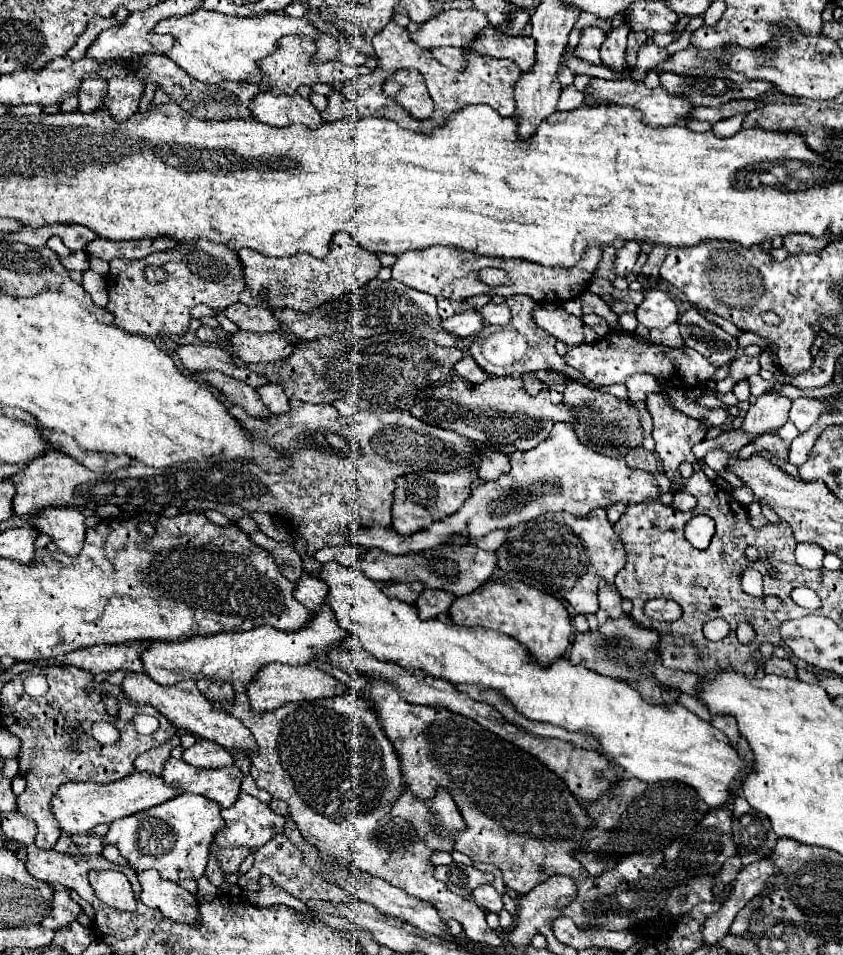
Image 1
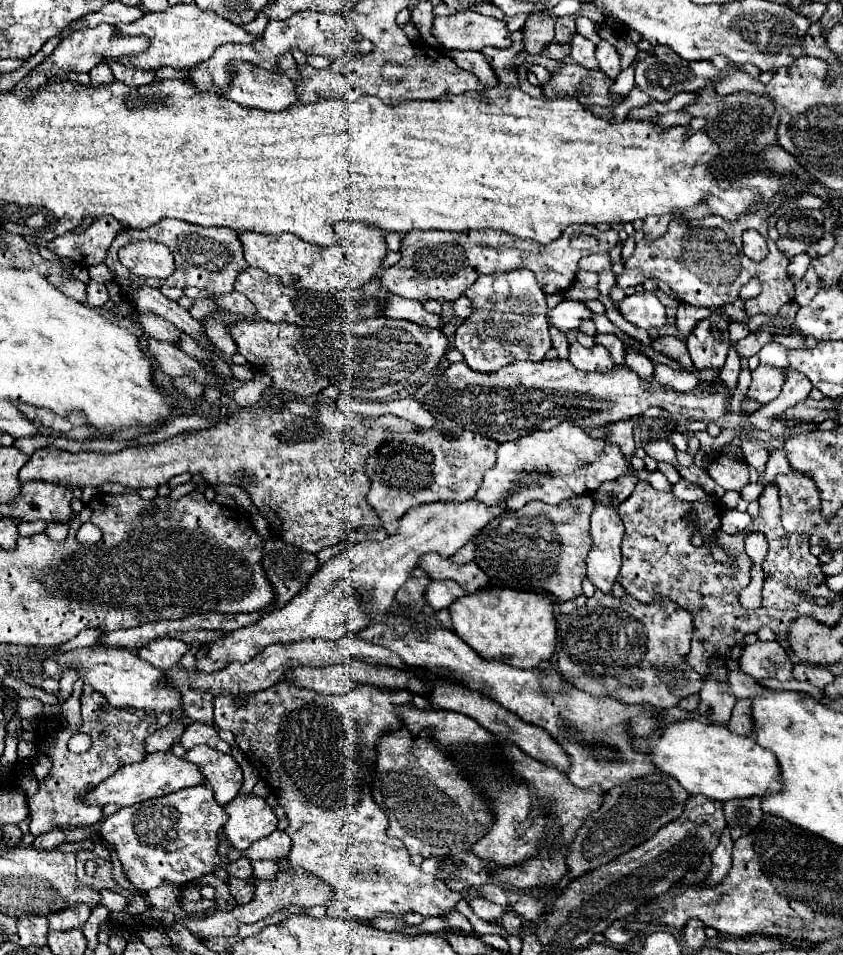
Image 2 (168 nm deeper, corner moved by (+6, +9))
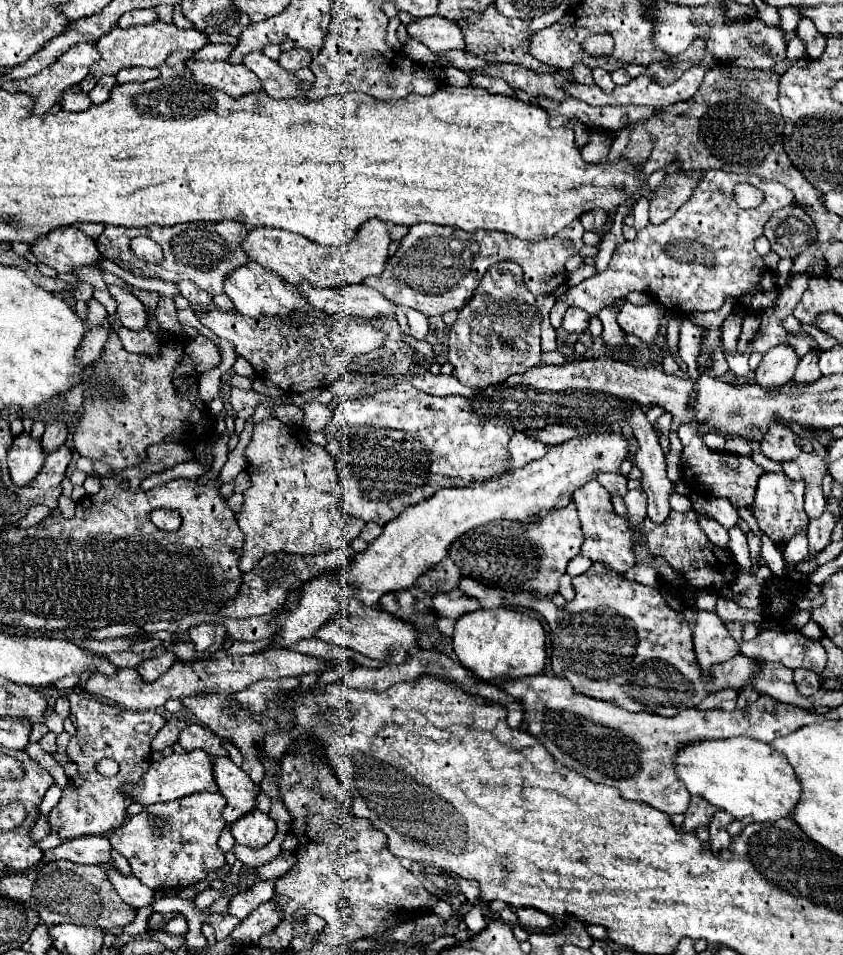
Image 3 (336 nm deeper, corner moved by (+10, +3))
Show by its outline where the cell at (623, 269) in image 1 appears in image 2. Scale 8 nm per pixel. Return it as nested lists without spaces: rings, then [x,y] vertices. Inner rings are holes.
[[[570,225],[564,231],[564,235],[550,245],[536,245],[534,241],[518,239],[508,233],[496,233],[490,229],[466,231],[466,233],[412,231],[402,239],[402,247],[400,247],[402,259],[390,269],[382,271],[380,279],[384,287],[406,299],[416,299],[422,303],[428,299],[456,301],[482,273],[530,269],[536,275],[536,281],[546,295],[564,293],[576,281],[580,259],[592,253],[592,251],[576,251],[570,247],[570,239],[574,233],[594,235],[598,239],[598,245],[602,245],[602,253],[610,253],[610,249],[618,243],[618,233],[614,229],[602,233],[592,225]]]

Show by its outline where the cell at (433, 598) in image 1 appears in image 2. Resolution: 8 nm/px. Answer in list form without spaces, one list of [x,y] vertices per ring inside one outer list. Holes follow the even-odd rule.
[[[432,579],[426,587],[424,601],[434,611],[440,611],[440,609],[448,609],[450,603],[462,595],[466,595],[466,591],[460,585],[456,585],[456,581],[434,581]]]

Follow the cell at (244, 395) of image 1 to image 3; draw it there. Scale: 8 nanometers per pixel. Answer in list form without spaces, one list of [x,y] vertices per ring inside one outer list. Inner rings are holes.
[[[118,327],[116,333],[118,333],[124,349],[130,351],[130,353],[144,353],[144,355],[158,353],[160,337],[154,335],[148,329],[144,329],[144,331],[128,331],[126,327]]]

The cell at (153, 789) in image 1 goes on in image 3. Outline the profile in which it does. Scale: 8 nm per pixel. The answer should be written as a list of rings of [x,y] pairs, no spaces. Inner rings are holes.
[[[194,749],[190,753],[172,753],[170,757],[164,757],[162,761],[154,761],[150,765],[150,769],[144,773],[144,781],[142,785],[126,785],[126,795],[134,797],[138,803],[142,805],[152,805],[152,803],[162,803],[162,801],[176,801],[182,799],[186,795],[192,793],[200,793],[200,791],[218,791],[218,785],[214,781],[214,771],[212,771],[212,757],[202,751],[202,749]]]

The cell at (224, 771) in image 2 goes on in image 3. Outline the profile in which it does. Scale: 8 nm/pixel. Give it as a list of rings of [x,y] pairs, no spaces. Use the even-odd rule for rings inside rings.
[[[214,757],[214,777],[220,793],[228,799],[224,809],[224,819],[228,823],[234,823],[256,809],[260,785],[256,785],[248,773],[234,765],[230,757]]]

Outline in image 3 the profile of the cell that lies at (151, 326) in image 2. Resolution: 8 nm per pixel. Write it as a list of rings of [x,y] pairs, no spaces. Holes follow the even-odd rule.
[[[106,285],[106,289],[118,305],[116,317],[122,321],[122,325],[132,331],[146,329],[146,309],[138,301],[138,297],[134,297],[132,293],[128,293],[126,289],[122,289],[118,285]]]

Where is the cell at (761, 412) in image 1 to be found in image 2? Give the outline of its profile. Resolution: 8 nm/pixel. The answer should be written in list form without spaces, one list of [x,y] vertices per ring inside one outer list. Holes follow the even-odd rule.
[[[758,365],[758,369],[752,371],[752,385],[746,397],[760,405],[768,405],[772,399],[780,395],[782,385],[784,385],[782,369],[776,369],[770,365]]]

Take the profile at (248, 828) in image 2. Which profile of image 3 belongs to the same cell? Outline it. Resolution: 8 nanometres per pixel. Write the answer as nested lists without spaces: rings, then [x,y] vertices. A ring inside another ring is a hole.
[[[256,809],[244,815],[242,819],[238,819],[236,823],[232,823],[230,833],[236,839],[236,843],[244,847],[252,847],[252,849],[262,849],[274,839],[276,823],[268,815]]]

